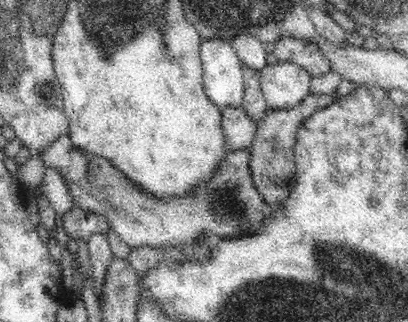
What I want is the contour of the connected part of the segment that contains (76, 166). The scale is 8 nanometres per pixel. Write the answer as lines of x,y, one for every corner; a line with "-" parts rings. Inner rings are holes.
60,137
54,141
50,151
46,152
46,168
58,167
62,171
62,177
66,179
66,186
70,193
73,193
75,205
79,205
88,211
104,214
110,222
112,229
131,249
141,246
152,246
154,248
166,248
173,246
183,249
192,245
198,238
206,234
214,241
216,238
234,237
235,234
243,233
244,230
258,229
262,225
262,215
266,217
271,211
271,206
267,204
260,193
255,189
251,177
250,151
248,149
229,152
222,169
214,175
210,185
204,185
198,189
198,193
193,196
186,196
185,199
156,200
146,196
146,192
136,188
134,184
127,180
118,169
111,165
111,161
102,157
95,157
90,153
74,148
70,137

